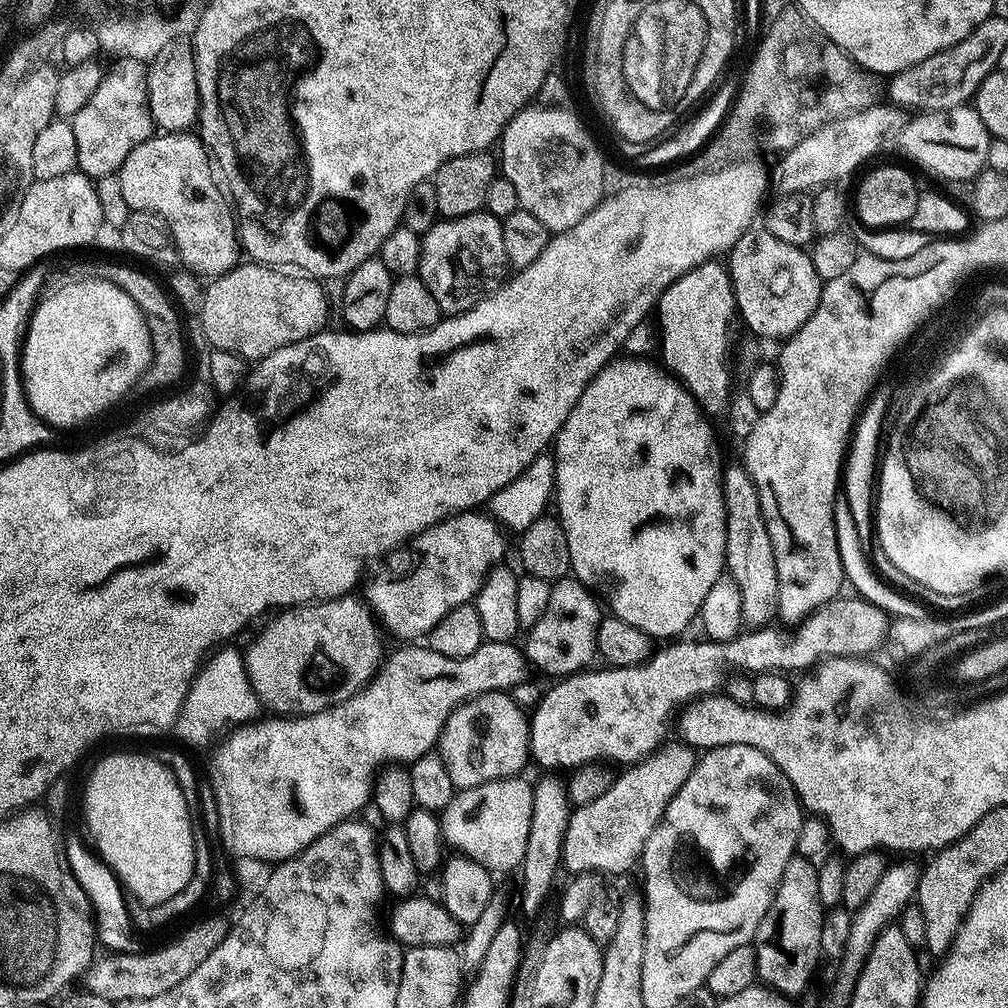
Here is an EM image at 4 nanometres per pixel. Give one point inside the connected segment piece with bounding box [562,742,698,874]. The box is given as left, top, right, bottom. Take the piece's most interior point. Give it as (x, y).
(607, 835)

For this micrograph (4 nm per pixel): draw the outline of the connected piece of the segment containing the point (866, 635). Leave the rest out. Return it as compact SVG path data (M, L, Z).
M839 597L813 612L800 622L795 629L795 636L781 634L780 652L792 652L792 648L800 648L800 660L804 660L804 670L834 656L858 658L873 655L872 652L880 649L889 639L890 616L866 599L851 597Z

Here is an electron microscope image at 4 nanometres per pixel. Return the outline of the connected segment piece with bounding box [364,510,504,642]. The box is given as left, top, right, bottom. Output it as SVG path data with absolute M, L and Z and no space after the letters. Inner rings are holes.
M473 510L461 512L454 516L448 516L445 520L439 520L437 524L431 524L425 532L413 536L406 544L399 548L393 548L383 557L380 569L368 580L368 589L364 596L371 615L375 617L388 632L393 632L400 642L416 642L419 638L427 637L438 622L454 610L454 606L467 604L475 597L480 589L484 577L489 569L499 565L504 556L504 540L500 537L501 527L489 515Z

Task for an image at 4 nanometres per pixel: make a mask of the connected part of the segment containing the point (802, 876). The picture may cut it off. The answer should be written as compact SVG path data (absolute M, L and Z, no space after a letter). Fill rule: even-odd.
M792 856L790 862L786 862L786 870L782 870L782 882L778 882L778 890L770 902L770 910L766 910L754 941L758 958L756 970L759 979L767 987L774 988L789 998L796 998L813 983L812 971L815 970L816 959L820 956L820 943L824 940L824 912L826 912L826 908L820 903L818 894L817 865L801 856Z

